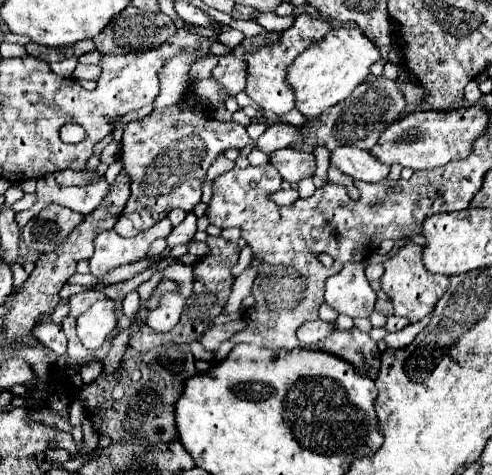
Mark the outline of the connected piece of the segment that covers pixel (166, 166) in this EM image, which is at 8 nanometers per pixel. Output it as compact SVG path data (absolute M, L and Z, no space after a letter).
M186 94L178 104L166 110L154 110L142 120L130 122L122 138L124 172L132 180L132 196L128 198L114 230L124 236L136 236L158 220L166 218L170 210L182 208L192 212L202 196L202 180L208 166L228 148L246 146L250 136L242 124L218 122L208 116L196 94Z

